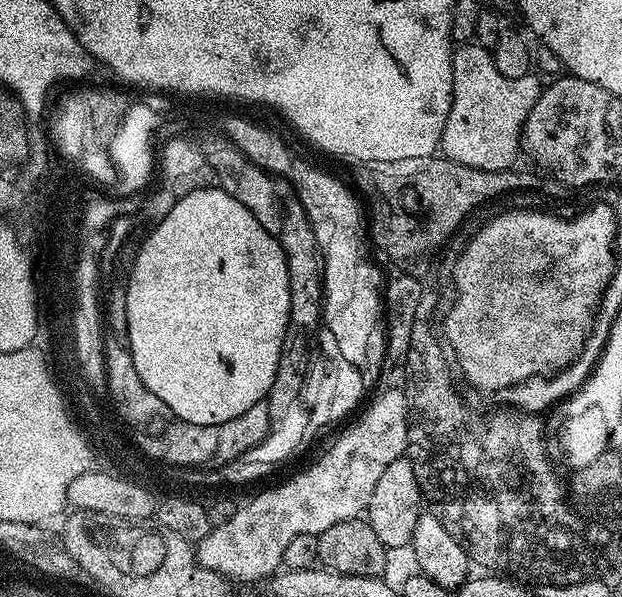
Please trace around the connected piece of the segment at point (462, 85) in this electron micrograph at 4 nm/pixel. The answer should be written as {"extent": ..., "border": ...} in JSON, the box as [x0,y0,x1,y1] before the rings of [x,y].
{"extent":[439,41,541,167],"border":[[[478,41],[463,43],[451,53],[453,93],[449,117],[439,142],[442,154],[461,165],[503,167],[511,162],[518,131],[541,97],[538,74],[525,77],[501,77],[494,54]]]}

